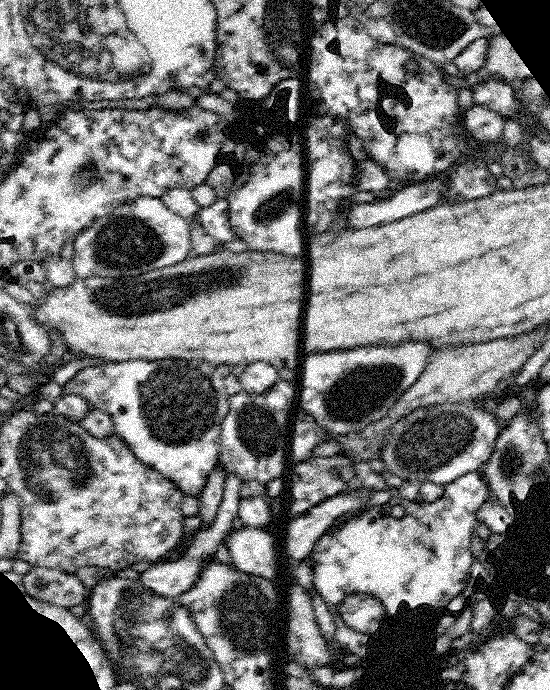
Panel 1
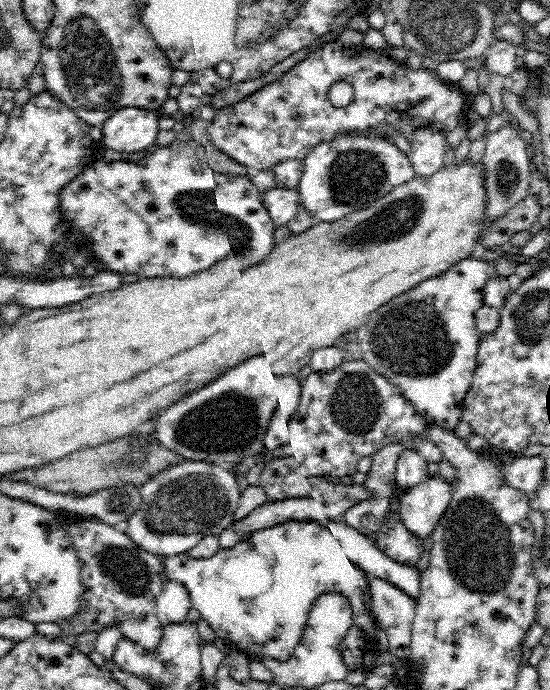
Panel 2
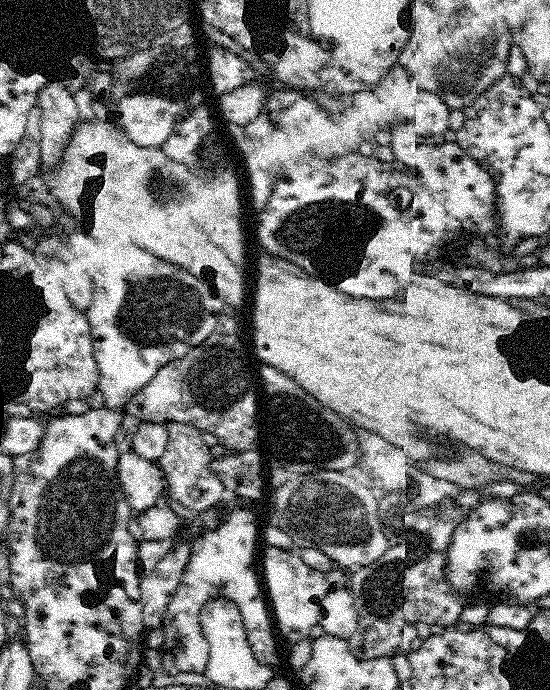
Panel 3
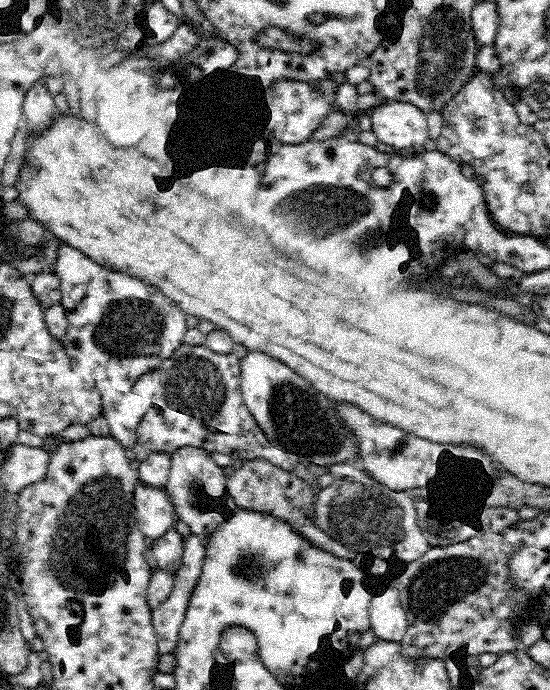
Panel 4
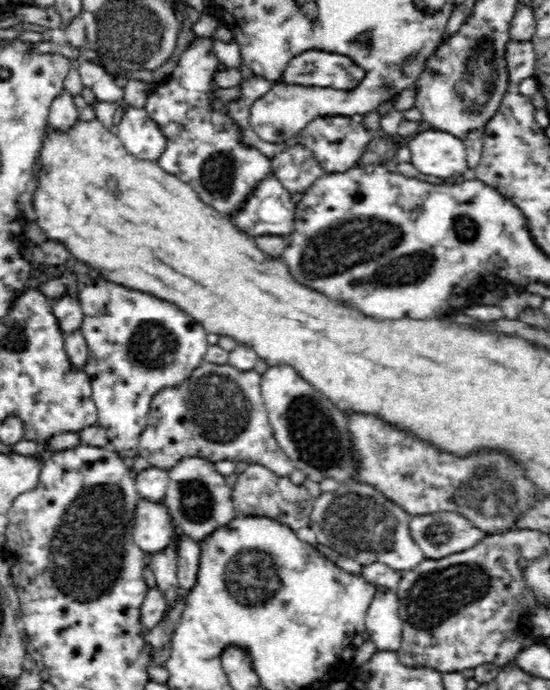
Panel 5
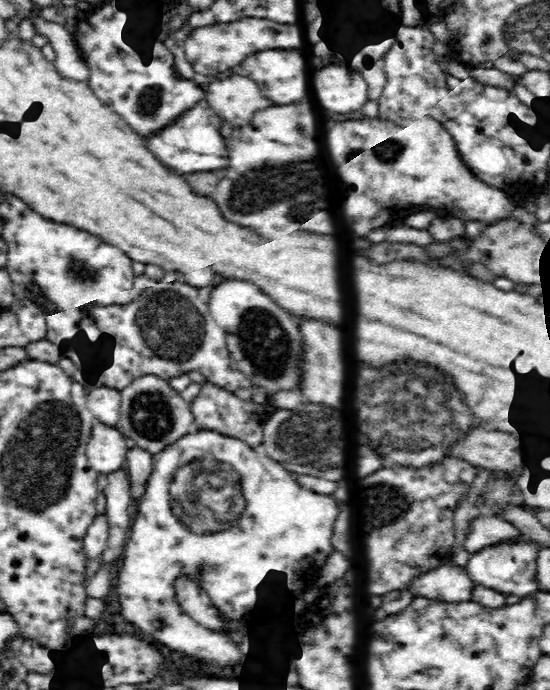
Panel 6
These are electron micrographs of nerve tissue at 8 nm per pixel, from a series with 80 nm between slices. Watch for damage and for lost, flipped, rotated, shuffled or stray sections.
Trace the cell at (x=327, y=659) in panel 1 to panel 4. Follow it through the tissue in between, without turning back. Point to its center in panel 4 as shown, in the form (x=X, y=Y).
(x=167, y=620)

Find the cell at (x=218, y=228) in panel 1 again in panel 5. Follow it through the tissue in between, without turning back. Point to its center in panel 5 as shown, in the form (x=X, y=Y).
(x=268, y=211)

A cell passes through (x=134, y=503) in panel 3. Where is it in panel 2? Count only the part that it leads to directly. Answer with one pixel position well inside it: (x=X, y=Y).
(x=421, y=507)

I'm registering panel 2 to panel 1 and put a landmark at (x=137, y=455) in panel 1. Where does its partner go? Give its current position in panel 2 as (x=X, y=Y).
(x=470, y=360)

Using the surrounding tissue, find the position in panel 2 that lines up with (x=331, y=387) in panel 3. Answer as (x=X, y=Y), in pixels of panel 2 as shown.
(x=198, y=373)

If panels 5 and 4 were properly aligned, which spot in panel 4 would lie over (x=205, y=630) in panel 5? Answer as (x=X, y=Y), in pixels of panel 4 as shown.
(x=207, y=618)

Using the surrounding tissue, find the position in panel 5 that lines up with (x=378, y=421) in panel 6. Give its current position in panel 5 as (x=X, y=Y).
(x=464, y=495)

